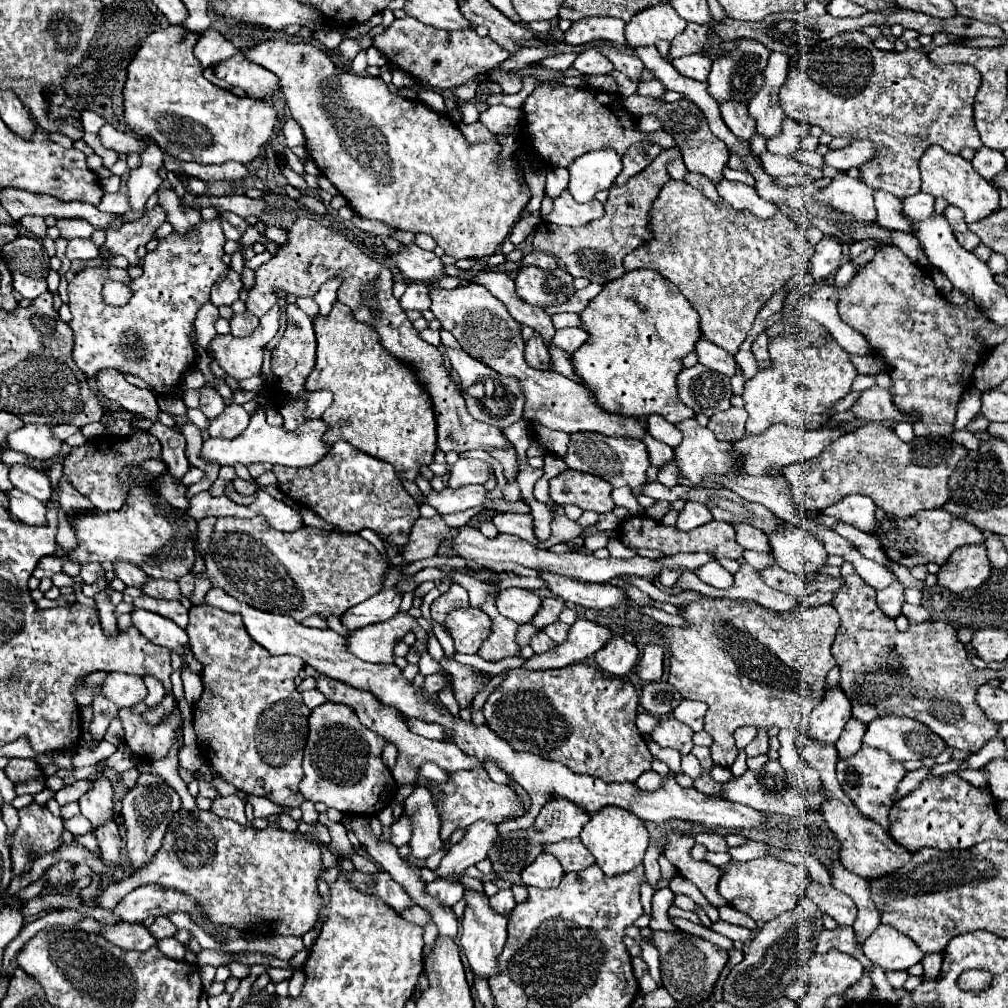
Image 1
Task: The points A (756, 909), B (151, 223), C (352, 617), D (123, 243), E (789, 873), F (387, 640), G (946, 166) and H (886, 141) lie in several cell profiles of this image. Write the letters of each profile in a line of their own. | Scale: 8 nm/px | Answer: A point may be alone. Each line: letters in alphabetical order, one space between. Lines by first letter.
A E
B D
C
F
G
H

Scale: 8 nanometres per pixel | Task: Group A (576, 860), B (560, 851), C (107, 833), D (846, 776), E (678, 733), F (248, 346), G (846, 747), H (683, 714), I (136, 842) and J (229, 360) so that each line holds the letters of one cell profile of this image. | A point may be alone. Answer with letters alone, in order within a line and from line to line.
A B
C
D
E
F J
G
H
I

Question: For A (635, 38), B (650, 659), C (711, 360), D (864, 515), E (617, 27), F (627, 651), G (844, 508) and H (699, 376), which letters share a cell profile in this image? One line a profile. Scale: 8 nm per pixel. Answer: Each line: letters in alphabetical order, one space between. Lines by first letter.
A
B
C
D G
E
F
H

